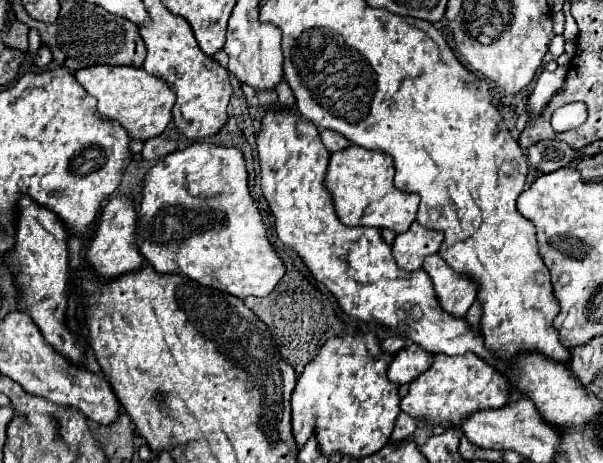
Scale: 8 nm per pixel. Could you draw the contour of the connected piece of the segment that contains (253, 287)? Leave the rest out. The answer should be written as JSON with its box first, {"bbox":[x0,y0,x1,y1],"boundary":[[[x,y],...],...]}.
{"bbox":[135,143,285,299],"boundary":[[[193,143],[161,159],[143,179],[135,243],[139,253],[161,275],[185,275],[199,285],[213,287],[241,299],[247,295],[265,297],[285,275],[285,265],[267,241],[265,233],[259,209],[249,195],[243,153],[235,147]]]}

